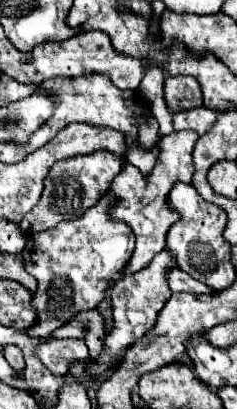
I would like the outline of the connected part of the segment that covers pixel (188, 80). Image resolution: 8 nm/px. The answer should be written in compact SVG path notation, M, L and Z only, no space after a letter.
M175 76L165 80L165 102L171 112L191 110L203 106L199 84L191 76Z

